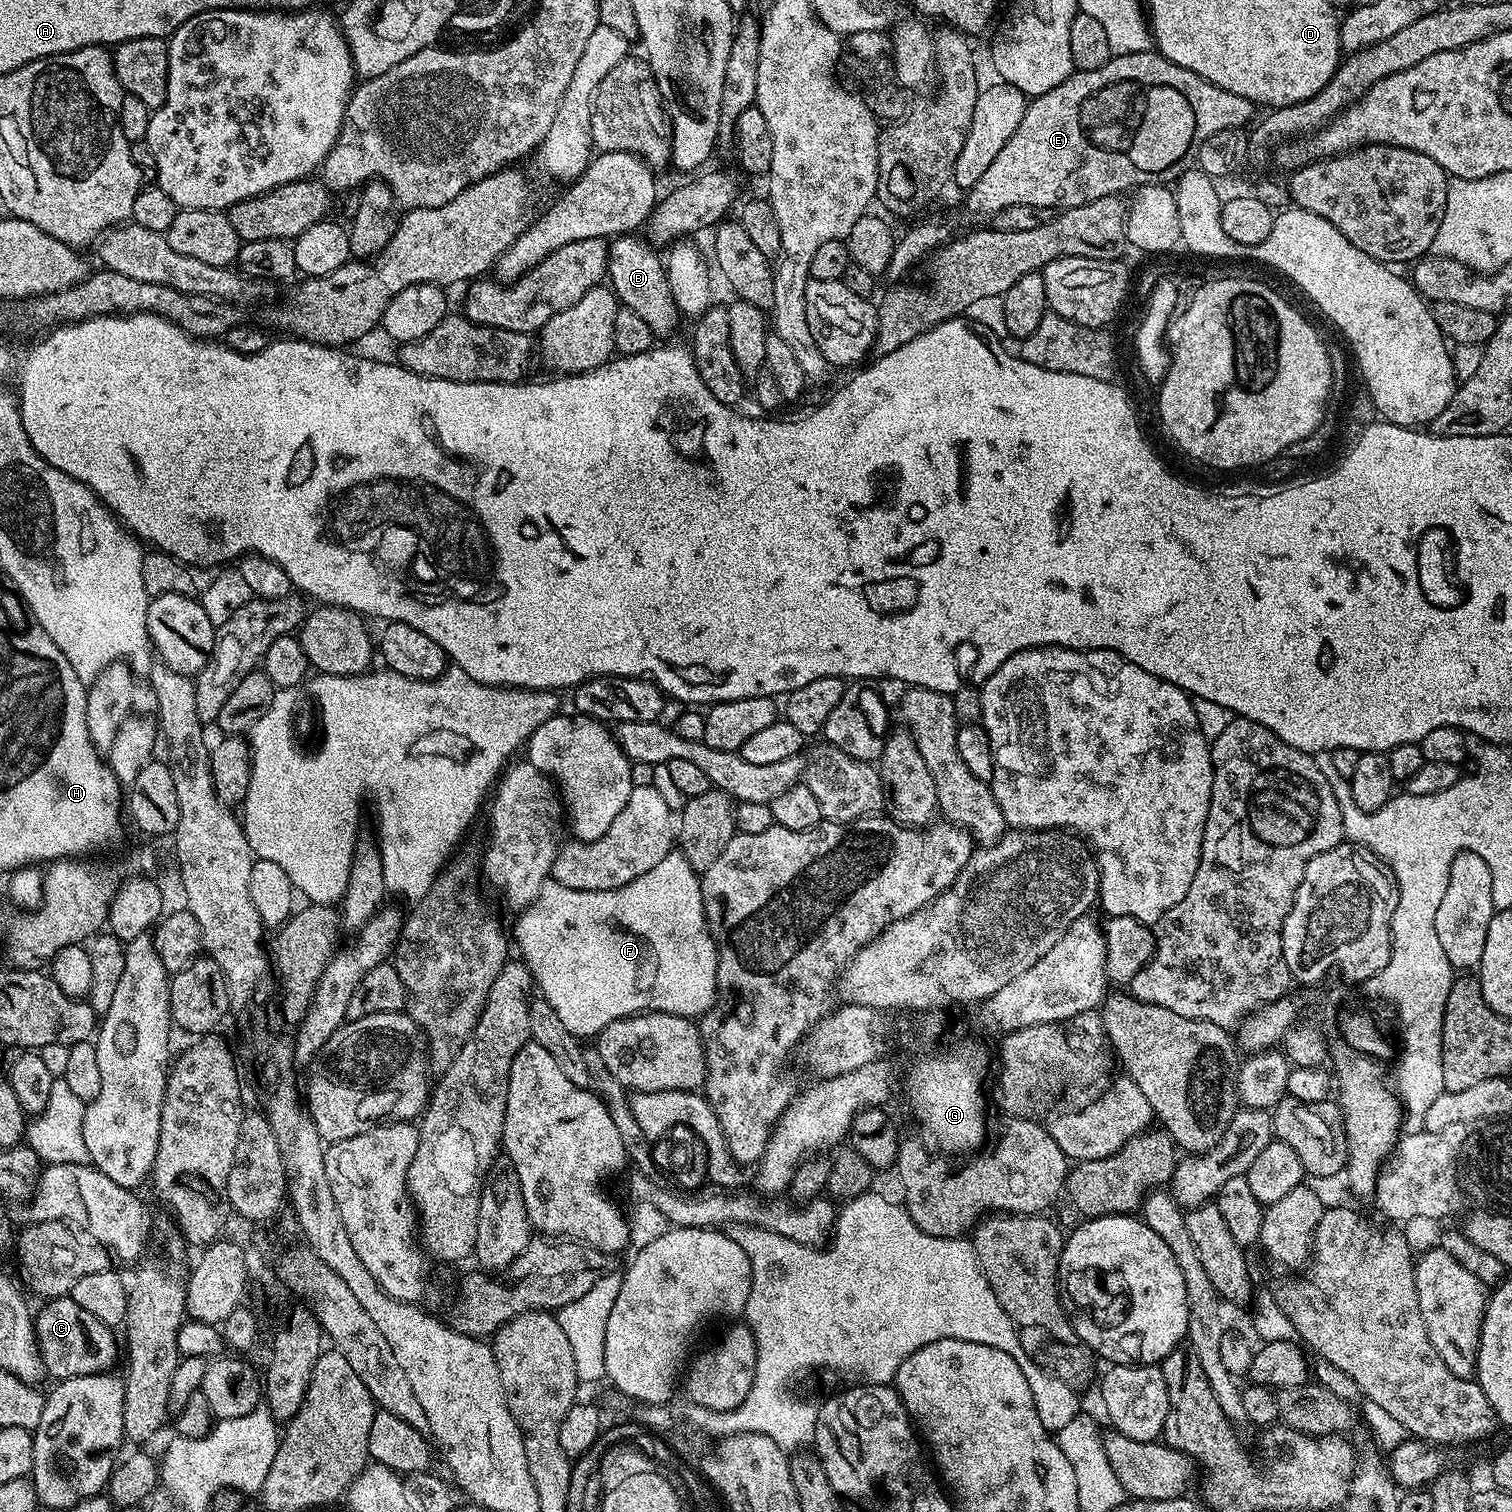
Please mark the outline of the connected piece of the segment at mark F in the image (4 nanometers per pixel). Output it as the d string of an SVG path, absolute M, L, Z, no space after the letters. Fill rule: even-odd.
M673 850L666 854L666 858L662 858L662 862L658 862L658 866L654 866L654 870L646 870L646 874L642 874L638 878L634 878L634 882L630 882L626 886L621 888L615 888L614 890L608 891L572 891L569 888L562 886L558 881L551 878L545 880L544 885L540 893L536 895L536 901L533 904L529 904L527 908L523 909L519 913L520 916L516 920L516 940L514 936L514 944L520 947L523 963L528 965L528 969L532 971L532 978L535 987L540 988L539 995L543 999L547 1000L548 1005L554 1010L554 1014L558 1014L560 1019L559 1024L564 1027L564 1031L573 1038L581 1038L580 1036L589 1036L589 1038L595 1038L600 1035L600 1031L606 1026L610 1026L610 1022L614 1022L618 1018L623 1016L635 1016L638 1012L669 1012L675 1016L687 1016L689 1018L699 1018L716 1003L718 999L718 993L716 991L716 944L712 941L712 934L708 931L708 919L704 916L704 903L702 902L702 890L700 889L700 876L692 869L690 862L679 850Z

